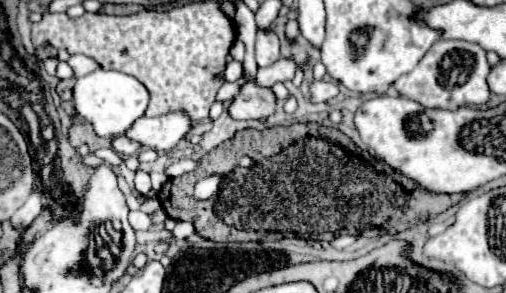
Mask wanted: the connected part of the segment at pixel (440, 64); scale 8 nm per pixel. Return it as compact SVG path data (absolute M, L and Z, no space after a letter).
M440 39L414 67L412 73L402 75L394 87L396 91L420 103L426 109L460 109L460 107L482 107L490 101L490 89L486 77L490 73L490 65L486 61L486 51L476 43L466 41L450 41Z

